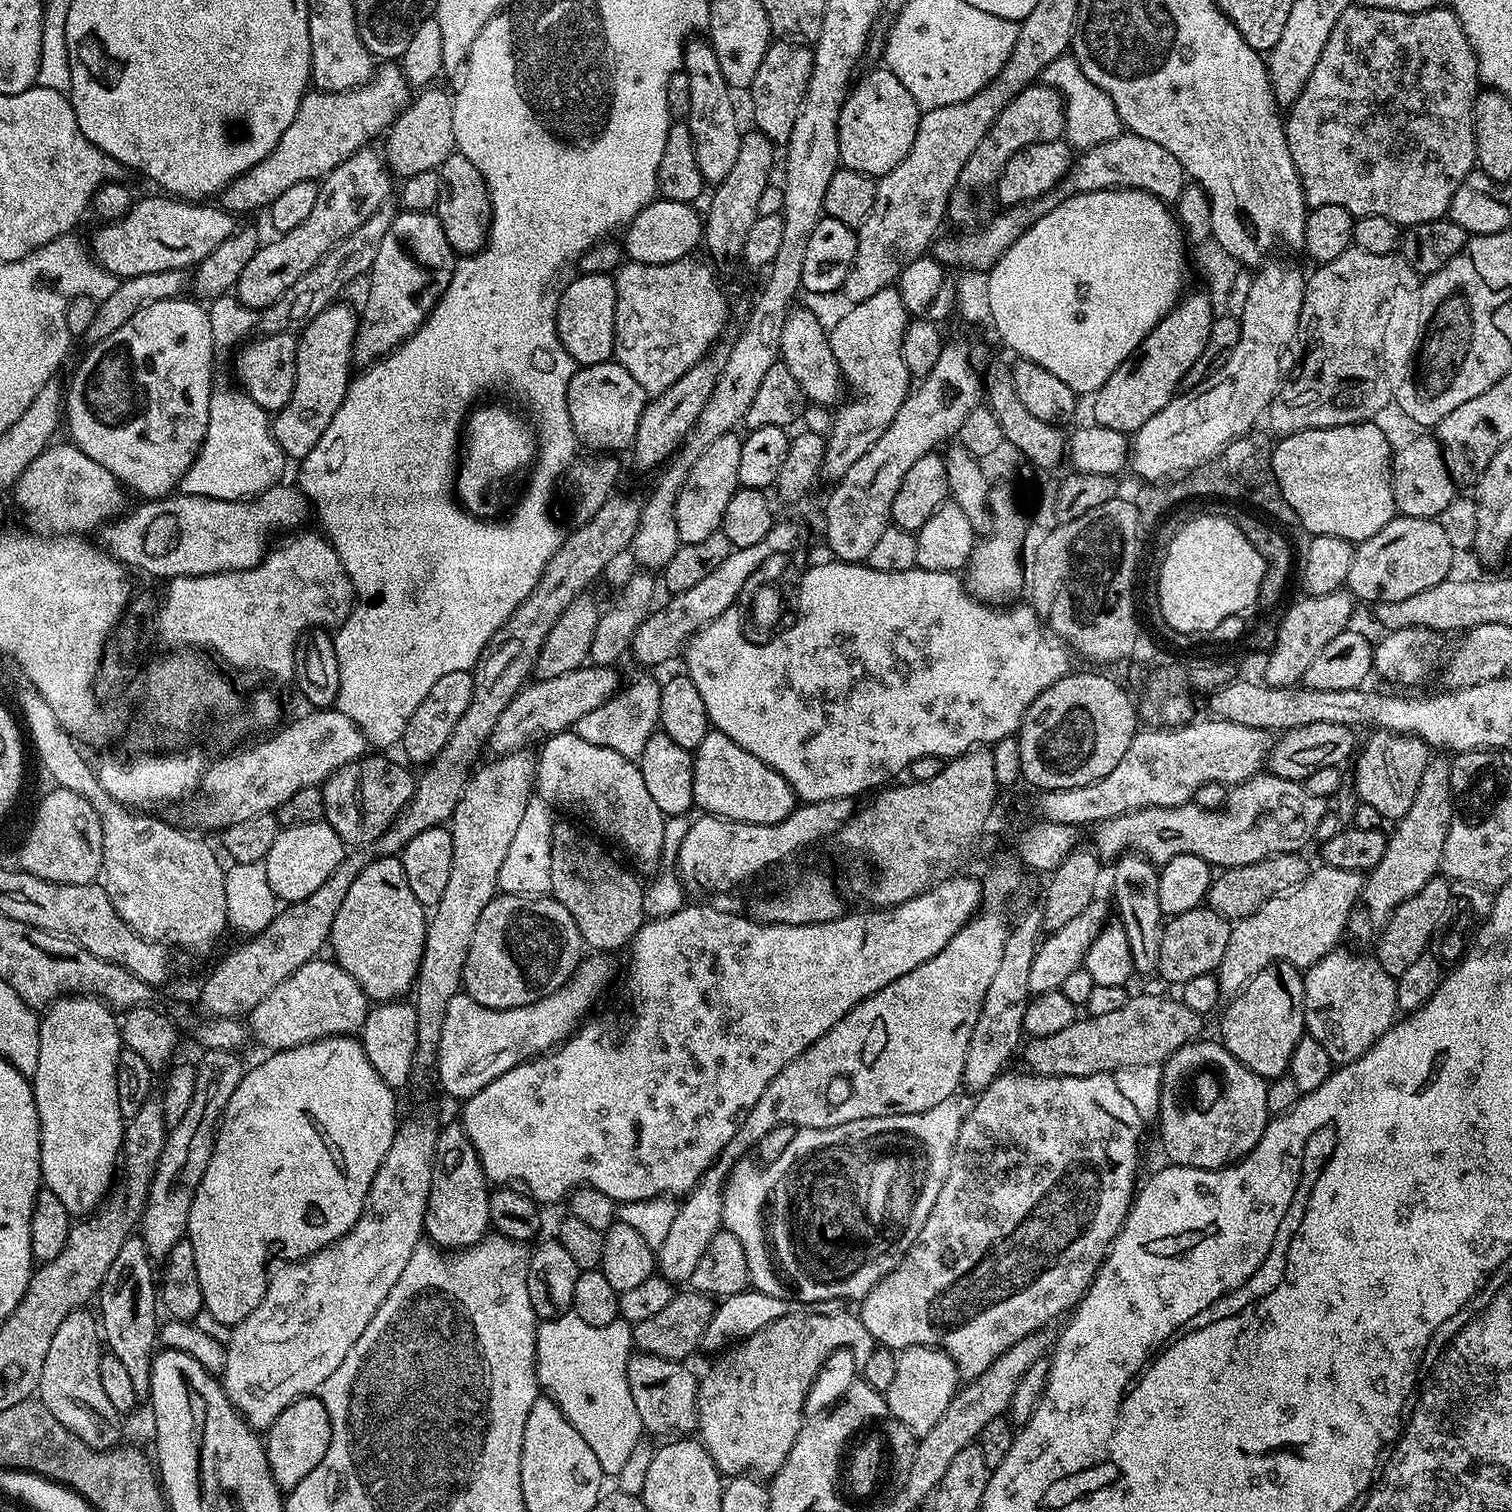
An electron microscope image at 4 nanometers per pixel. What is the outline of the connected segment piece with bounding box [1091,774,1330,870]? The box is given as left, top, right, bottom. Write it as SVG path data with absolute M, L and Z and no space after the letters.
M1257 774L1229 791L1224 807L1218 809L1200 808L1194 802L1180 804L1176 808L1143 808L1122 814L1118 818L1102 820L1095 825L1091 843L1104 862L1112 862L1125 854L1144 857L1154 865L1170 862L1178 854L1194 854L1202 858L1213 869L1223 870L1250 866L1250 862L1262 862L1262 858L1281 856L1291 852L1299 853L1316 835L1318 822L1330 811L1330 804L1323 796L1315 796L1304 789L1303 783L1287 780L1271 774Z

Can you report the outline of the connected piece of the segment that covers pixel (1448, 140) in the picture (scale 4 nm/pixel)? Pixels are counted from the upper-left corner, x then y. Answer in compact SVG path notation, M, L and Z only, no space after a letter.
M1353 6L1345 10L1342 18L1334 22L1334 30L1330 30L1326 46L1322 46L1322 58L1318 58L1314 74L1310 74L1302 94L1287 109L1288 116L1286 112L1284 120L1284 133L1290 146L1290 158L1294 158L1294 166L1300 175L1300 185L1304 187L1304 200L1309 209L1318 206L1342 206L1353 218L1378 215L1397 226L1411 226L1445 219L1450 198L1454 198L1454 190L1458 190L1458 186L1462 186L1462 178L1466 178L1466 174L1470 174L1477 167L1476 131L1472 112L1476 109L1476 93L1481 84L1476 55L1462 30L1462 22L1451 8L1441 6L1426 8L1422 12L1399 12L1385 8Z

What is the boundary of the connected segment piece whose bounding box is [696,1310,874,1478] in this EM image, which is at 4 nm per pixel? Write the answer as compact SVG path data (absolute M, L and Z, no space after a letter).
M848 1310L840 1314L794 1314L770 1322L764 1329L729 1347L724 1353L729 1352L721 1360L714 1361L712 1369L705 1376L699 1377L696 1428L700 1443L721 1473L729 1477L748 1474L753 1470L760 1478L775 1476L784 1459L790 1454L790 1446L794 1446L800 1427L804 1425L804 1403L827 1356L834 1354L839 1348L849 1348L853 1352L857 1369L862 1370L870 1359L873 1347L873 1338L866 1326L862 1326L859 1315Z

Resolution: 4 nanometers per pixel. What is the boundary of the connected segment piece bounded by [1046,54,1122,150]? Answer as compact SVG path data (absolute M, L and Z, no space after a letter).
M1070 54L1059 56L1054 62L1048 64L1046 83L1048 87L1055 88L1064 98L1064 113L1066 114L1064 130L1067 143L1073 149L1087 150L1102 142L1110 142L1114 137L1121 135L1120 115L1114 102L1110 102L1110 94L1094 86L1094 82L1090 82L1090 78L1082 74L1078 62Z

